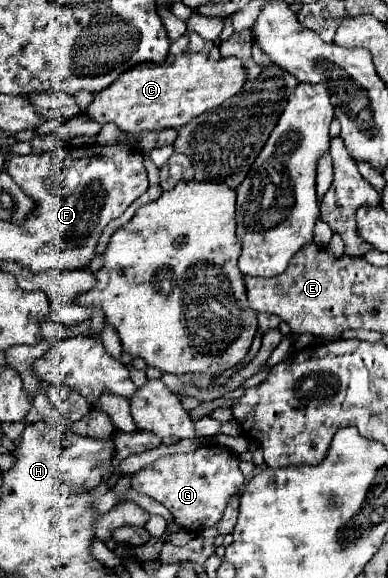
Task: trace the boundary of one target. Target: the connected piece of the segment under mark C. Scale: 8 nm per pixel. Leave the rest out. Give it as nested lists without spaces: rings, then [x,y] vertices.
[[[186,31],[178,41],[174,41],[168,59],[162,65],[144,63],[144,65],[136,65],[134,69],[128,69],[110,87],[94,95],[94,101],[86,109],[86,115],[98,123],[114,123],[126,133],[162,131],[168,127],[180,129],[190,119],[210,111],[212,107],[222,105],[226,99],[236,95],[244,83],[246,83],[246,67],[242,61],[238,61],[238,57],[222,57],[214,41],[206,41],[198,33]]]

